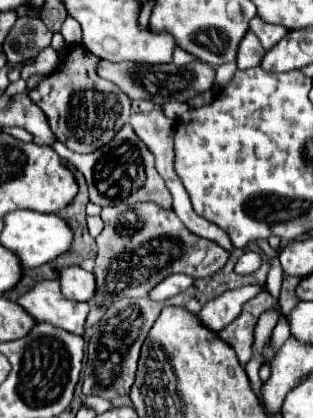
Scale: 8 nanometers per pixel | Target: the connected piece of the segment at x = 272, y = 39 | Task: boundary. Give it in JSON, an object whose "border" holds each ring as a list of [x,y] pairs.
{"border":[[[258,16],[250,22],[250,30],[258,36],[258,40],[262,42],[262,46],[264,46],[266,50],[270,50],[276,42],[280,42],[280,40],[288,34],[288,30],[286,30],[286,28],[266,24],[266,22],[262,22]]]}

